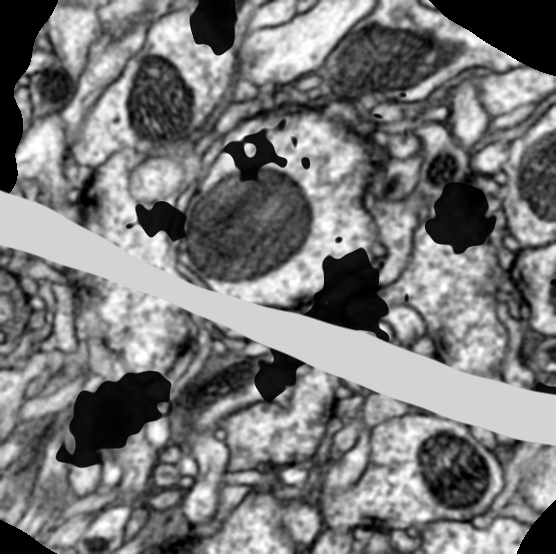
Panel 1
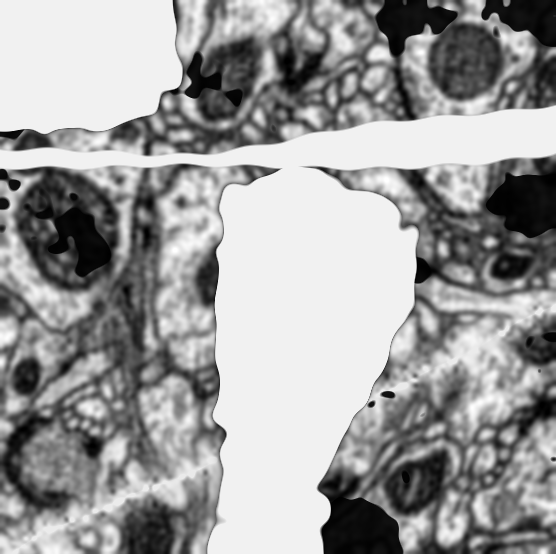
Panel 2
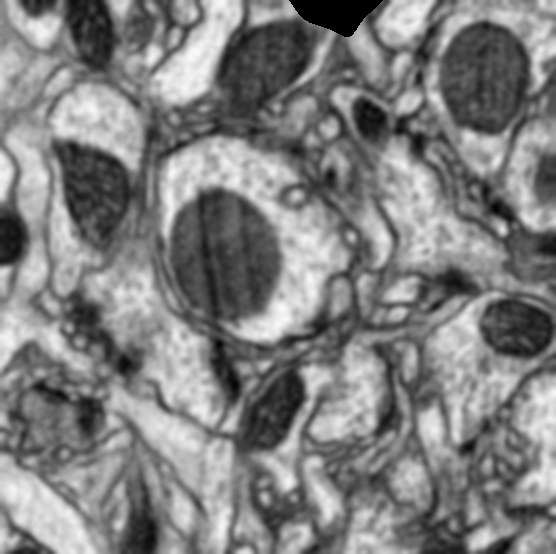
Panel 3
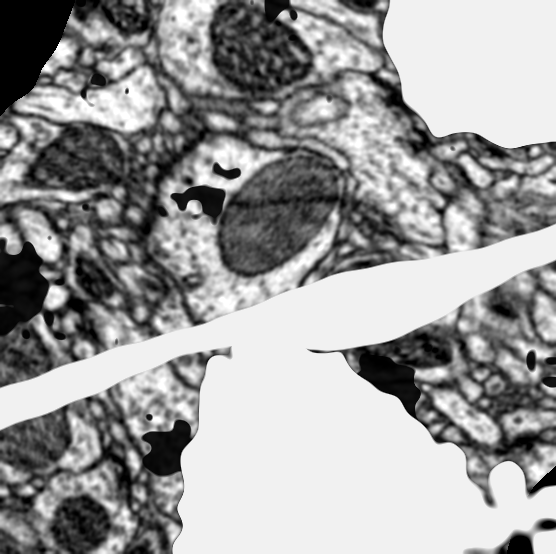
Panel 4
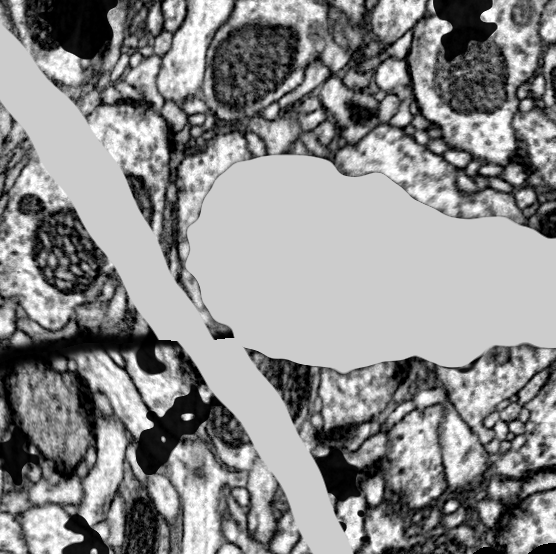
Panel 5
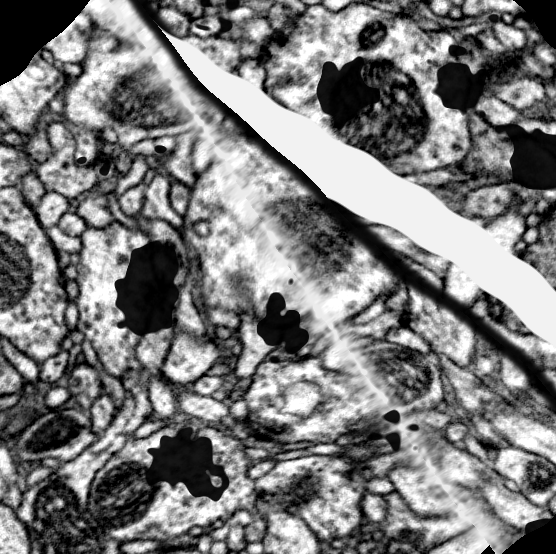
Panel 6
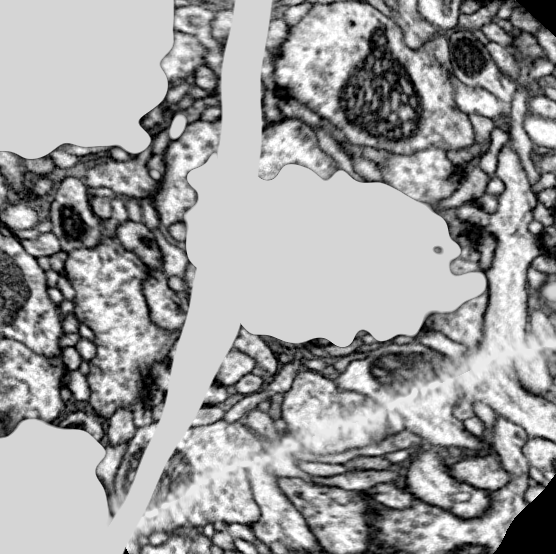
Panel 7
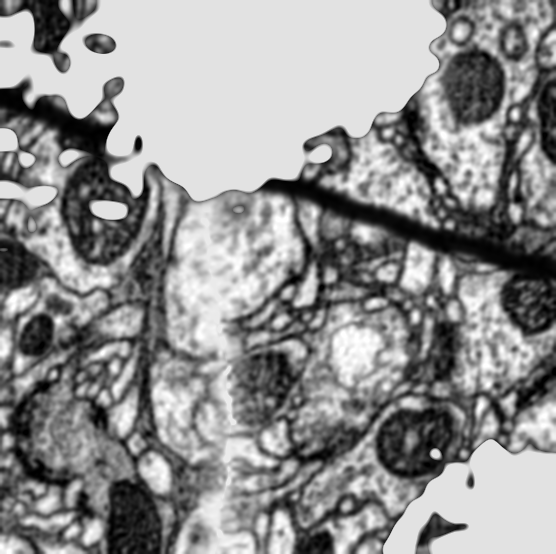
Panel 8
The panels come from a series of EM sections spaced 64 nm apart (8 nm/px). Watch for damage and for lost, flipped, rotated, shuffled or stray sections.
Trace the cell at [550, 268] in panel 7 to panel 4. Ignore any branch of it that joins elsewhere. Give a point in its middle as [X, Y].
[480, 177]

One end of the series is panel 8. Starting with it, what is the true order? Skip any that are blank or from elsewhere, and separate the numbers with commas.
8, 2, 6, 5, 7, 3, 4, 1

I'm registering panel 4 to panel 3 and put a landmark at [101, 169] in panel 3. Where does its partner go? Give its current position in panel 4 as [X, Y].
[228, 48]

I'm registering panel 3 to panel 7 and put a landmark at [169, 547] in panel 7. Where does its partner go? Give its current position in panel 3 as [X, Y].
[545, 383]

